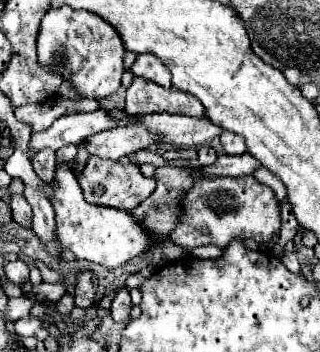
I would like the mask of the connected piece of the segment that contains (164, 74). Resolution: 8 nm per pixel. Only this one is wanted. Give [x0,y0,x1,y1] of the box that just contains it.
[132,54,170,88]

